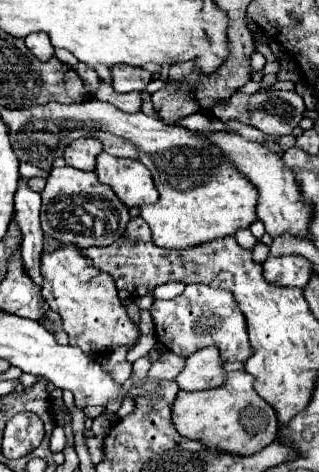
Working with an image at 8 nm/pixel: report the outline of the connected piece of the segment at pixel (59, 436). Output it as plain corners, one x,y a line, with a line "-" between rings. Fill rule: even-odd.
55,426
53,434
51,434
51,450
61,452
63,446
65,446
65,430
61,426

